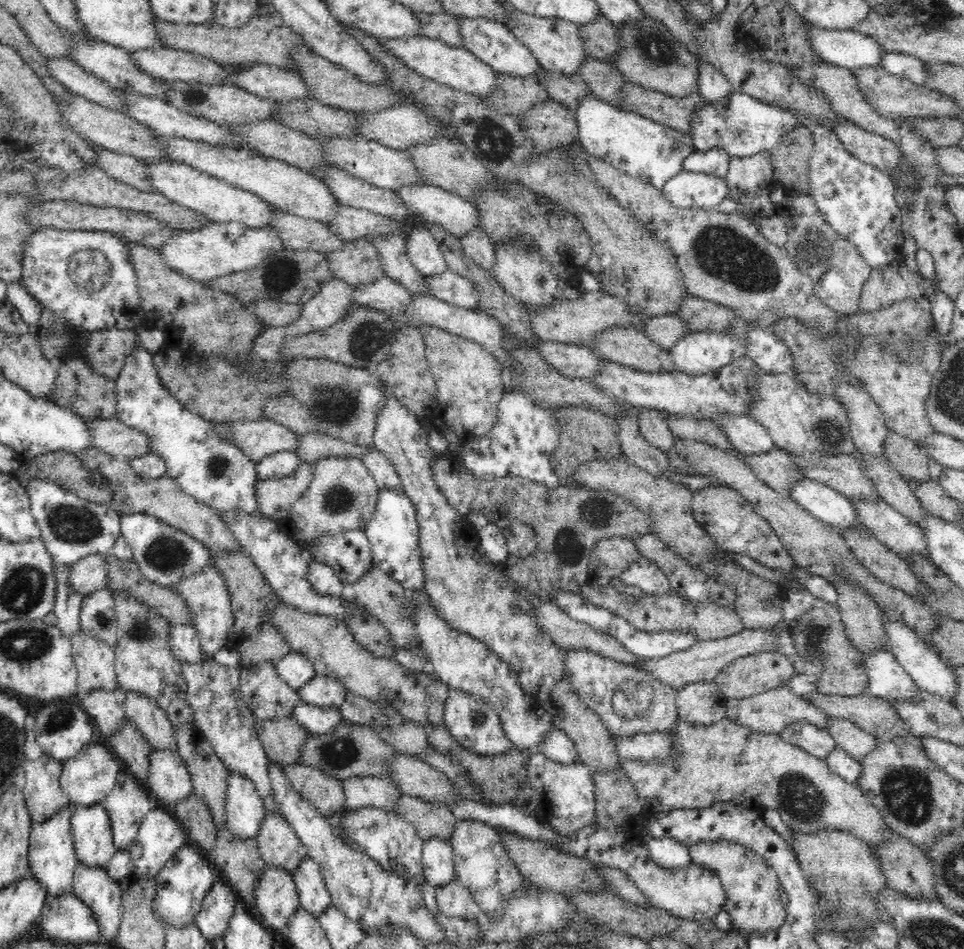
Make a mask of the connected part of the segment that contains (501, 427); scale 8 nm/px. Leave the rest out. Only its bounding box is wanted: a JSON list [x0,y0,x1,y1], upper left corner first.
[457,389,561,489]

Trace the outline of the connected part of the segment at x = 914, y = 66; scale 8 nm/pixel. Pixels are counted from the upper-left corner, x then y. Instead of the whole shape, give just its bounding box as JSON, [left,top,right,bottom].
[880,52,926,86]

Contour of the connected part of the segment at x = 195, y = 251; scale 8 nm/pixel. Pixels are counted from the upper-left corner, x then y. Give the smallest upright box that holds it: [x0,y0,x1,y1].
[158,222,282,282]

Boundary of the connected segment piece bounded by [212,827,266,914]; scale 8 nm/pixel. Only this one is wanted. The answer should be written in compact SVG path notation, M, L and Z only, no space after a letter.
M227 828L217 831L213 846L216 864L239 902L255 914L254 890L266 866L255 838L240 838Z

